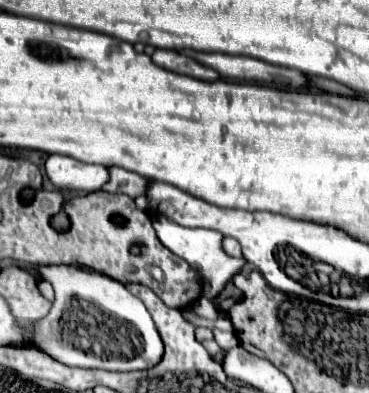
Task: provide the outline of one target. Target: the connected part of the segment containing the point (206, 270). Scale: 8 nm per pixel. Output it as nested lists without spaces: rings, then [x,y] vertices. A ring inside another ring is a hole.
[[[154,215],[152,224],[160,242],[174,252],[176,256],[180,256],[182,260],[186,260],[190,264],[190,268],[196,270],[196,274],[200,276],[200,284],[202,284],[202,296],[208,300],[214,300],[224,286],[230,282],[237,272],[247,263],[245,258],[233,258],[228,256],[222,248],[222,234],[216,234],[214,230],[204,230],[204,228],[184,228],[176,222],[168,222],[168,218],[164,215]]]

